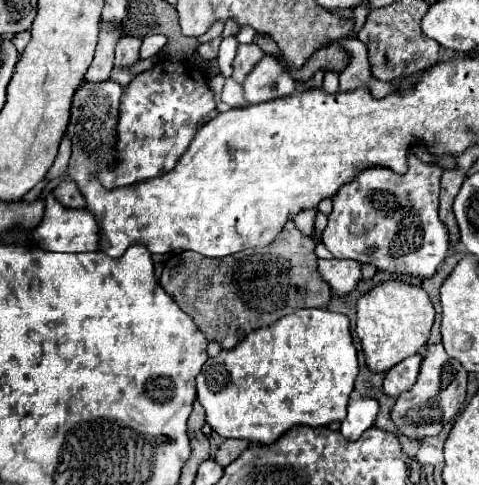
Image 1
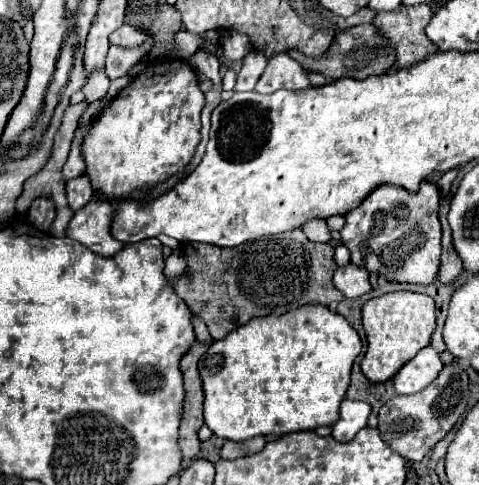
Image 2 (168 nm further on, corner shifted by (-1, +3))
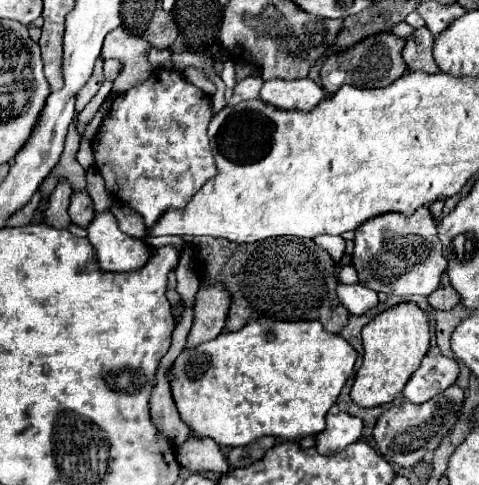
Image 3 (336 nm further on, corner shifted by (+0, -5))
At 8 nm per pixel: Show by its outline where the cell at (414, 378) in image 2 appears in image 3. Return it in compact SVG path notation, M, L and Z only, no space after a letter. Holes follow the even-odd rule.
M426 354L420 368L410 376L402 396L408 402L422 404L450 388L458 378L458 362L442 354Z

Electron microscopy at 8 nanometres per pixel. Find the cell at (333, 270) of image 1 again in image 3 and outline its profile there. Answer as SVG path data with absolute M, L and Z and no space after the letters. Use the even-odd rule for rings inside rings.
M338 284L338 298L352 316L362 316L364 312L368 312L378 304L376 292L364 288L362 284L352 284L352 286Z

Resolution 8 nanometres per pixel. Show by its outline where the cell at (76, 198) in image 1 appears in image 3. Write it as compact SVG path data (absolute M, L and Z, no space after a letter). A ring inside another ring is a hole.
M74 192L68 212L70 212L72 222L82 228L86 228L92 222L92 218L96 216L94 204L92 204L92 198L88 196L88 192Z

